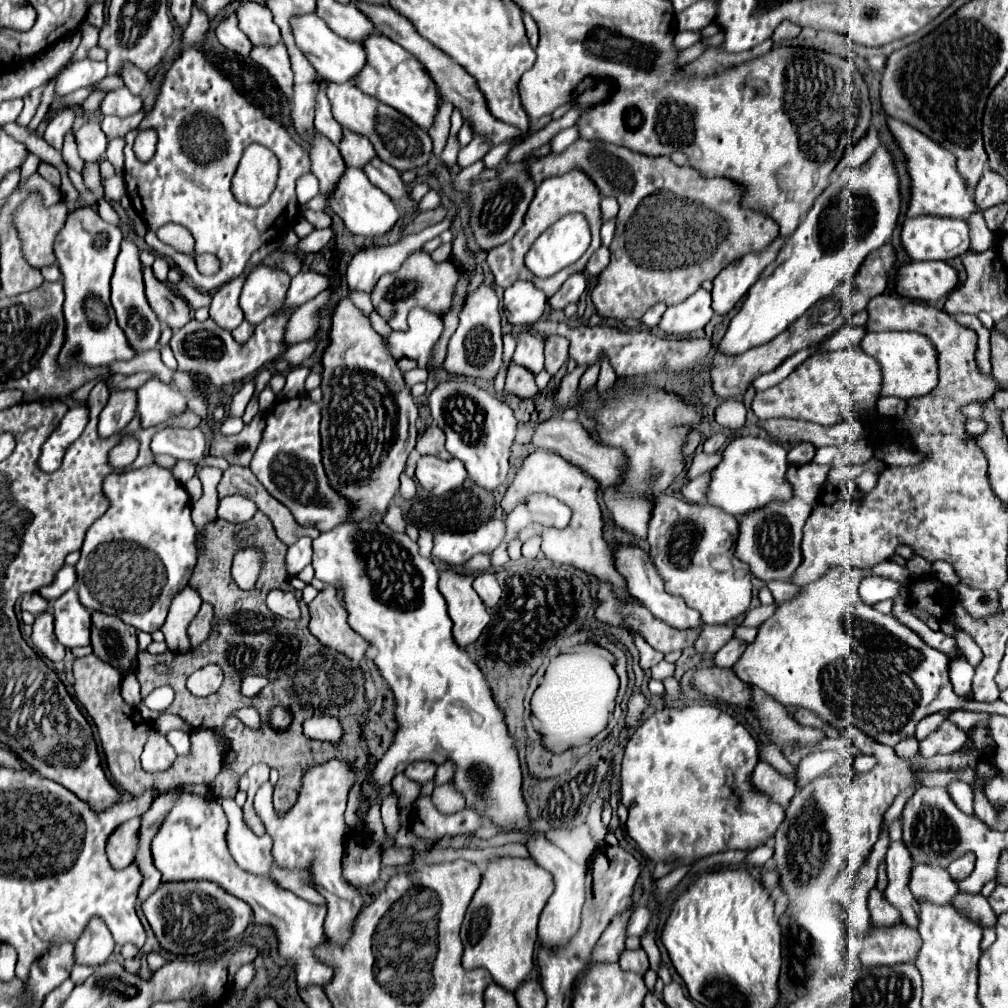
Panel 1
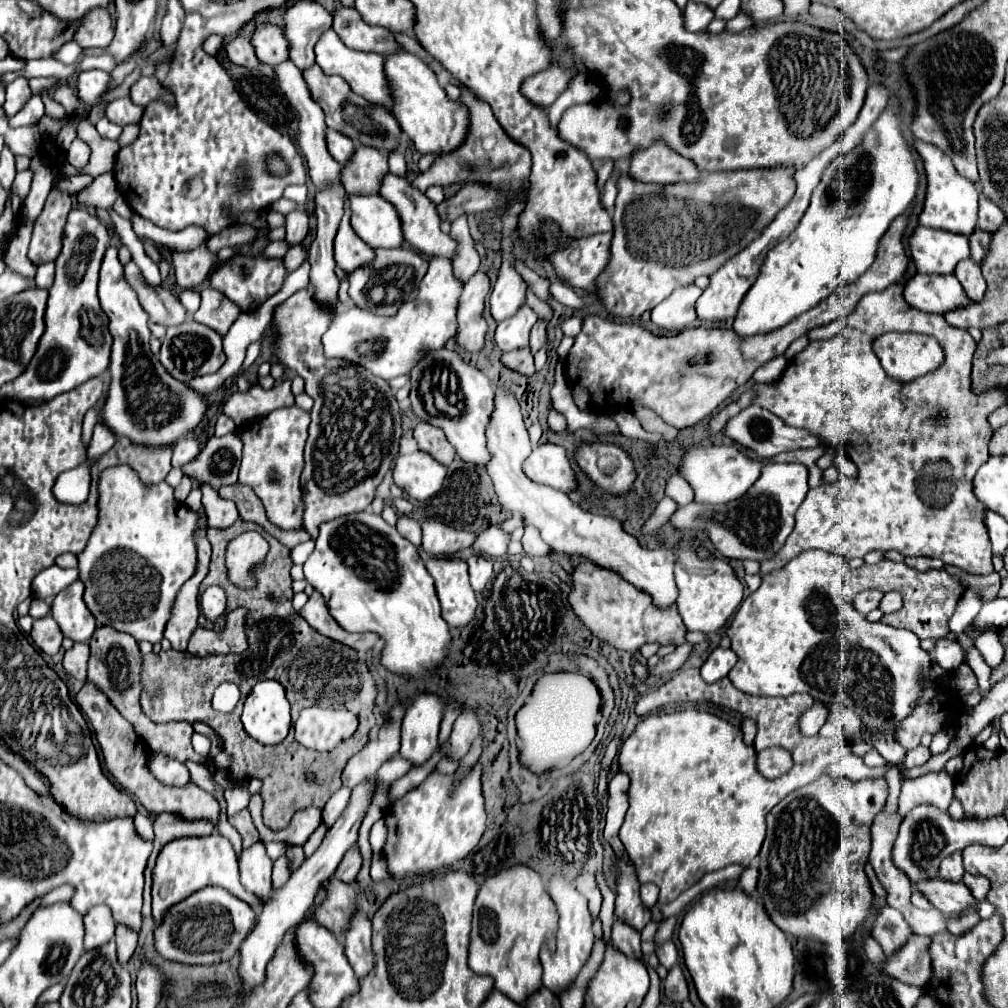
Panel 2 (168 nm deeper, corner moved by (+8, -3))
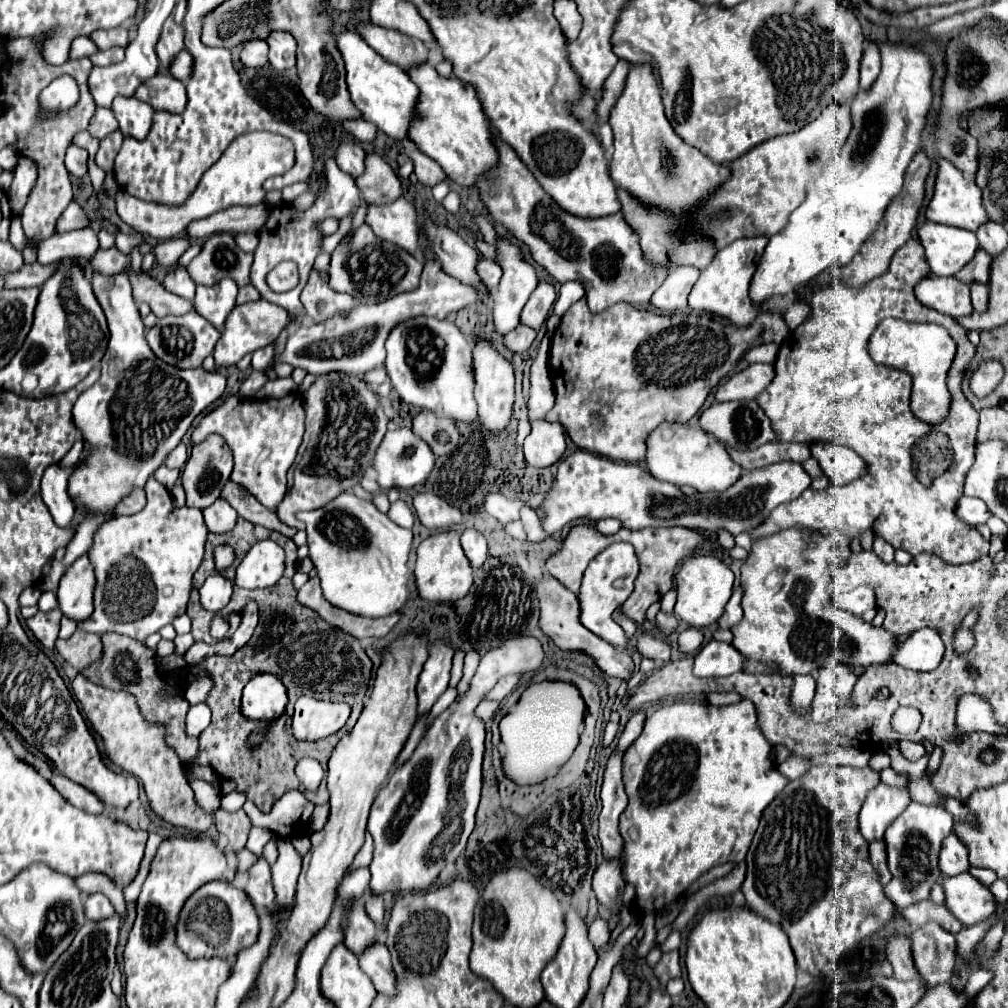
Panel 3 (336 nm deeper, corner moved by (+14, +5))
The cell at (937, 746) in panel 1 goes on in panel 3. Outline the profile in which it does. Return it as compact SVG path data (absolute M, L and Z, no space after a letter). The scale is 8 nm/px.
M900 741L900 751L908 761L918 761L926 753L922 743L912 743L912 741Z

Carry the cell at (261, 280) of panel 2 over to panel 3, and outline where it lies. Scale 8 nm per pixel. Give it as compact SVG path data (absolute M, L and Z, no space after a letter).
M214 233L204 241L202 253L186 269L200 285L214 285L230 277L238 287L246 287L252 283L250 267L252 253L240 251L232 233Z

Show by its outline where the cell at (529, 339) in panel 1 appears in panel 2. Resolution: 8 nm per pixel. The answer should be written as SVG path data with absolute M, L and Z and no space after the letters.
M520 307L514 317L504 319L496 327L496 345L506 353L512 349L528 347L528 335L532 325L538 321L538 315L528 307Z

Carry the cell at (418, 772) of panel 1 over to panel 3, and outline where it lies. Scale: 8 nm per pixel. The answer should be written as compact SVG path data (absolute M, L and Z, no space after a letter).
M442 641L442 647L434 647L434 651L430 651L430 657L424 663L424 669L420 673L420 681L416 687L418 717L428 713L432 705L438 701L438 697L448 689L452 655L454 651L450 645L446 645L446 641Z

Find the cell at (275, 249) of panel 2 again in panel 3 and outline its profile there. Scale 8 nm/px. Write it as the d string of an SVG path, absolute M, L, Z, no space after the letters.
M238 233L234 239L236 239L238 247L242 251L248 251L248 253L252 253L258 247L258 243L260 243L260 237L256 233Z

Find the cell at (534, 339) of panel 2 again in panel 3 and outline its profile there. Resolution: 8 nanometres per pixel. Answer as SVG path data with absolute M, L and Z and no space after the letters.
M540 281L538 287L534 289L534 293L530 295L524 311L522 311L522 317L520 321L528 327L532 327L534 331L540 331L542 323L546 321L550 309L552 309L552 303L556 299L556 293L554 293L554 287L546 281Z

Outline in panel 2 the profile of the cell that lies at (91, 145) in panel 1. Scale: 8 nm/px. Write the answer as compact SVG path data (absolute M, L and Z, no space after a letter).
M74 139L68 149L68 163L76 169L84 169L88 165L88 159L90 159L90 147L84 141Z

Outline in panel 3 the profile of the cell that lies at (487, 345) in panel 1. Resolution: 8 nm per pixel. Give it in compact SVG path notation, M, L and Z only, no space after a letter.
M480 259L480 261L478 261L478 265L476 265L476 273L478 273L480 281L482 281L484 285L492 287L492 289L498 285L498 279L502 277L502 269L500 269L500 265L494 263L494 261L488 261L488 259Z

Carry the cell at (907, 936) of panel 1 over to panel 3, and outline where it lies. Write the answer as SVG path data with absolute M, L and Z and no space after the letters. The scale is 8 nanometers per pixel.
M938 923L918 927L912 935L912 961L926 987L950 981L954 959L954 935L944 931Z

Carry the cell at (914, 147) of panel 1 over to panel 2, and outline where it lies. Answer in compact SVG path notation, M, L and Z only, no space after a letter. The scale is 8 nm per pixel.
M916 141L914 147L918 149L920 157L924 159L924 169L926 169L926 177L928 177L928 195L926 195L924 209L918 217L918 223L924 227L972 235L976 231L976 215L978 215L978 199L980 199L976 185L972 181L964 179L956 171L956 167L948 159L948 155L944 155L938 147L934 147L930 143L922 143L922 141Z

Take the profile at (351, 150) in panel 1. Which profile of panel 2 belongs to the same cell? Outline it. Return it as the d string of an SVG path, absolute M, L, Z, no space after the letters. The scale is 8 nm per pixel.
M360 145L348 165L342 167L344 189L350 195L378 195L388 175L388 159L374 147Z

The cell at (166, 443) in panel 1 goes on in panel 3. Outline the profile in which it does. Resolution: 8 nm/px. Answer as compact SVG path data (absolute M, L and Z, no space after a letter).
M180 443L176 449L172 449L172 451L168 453L164 465L166 465L166 467L178 467L178 469L182 469L184 463L186 463L186 457L188 457L188 449L186 449L184 443Z

